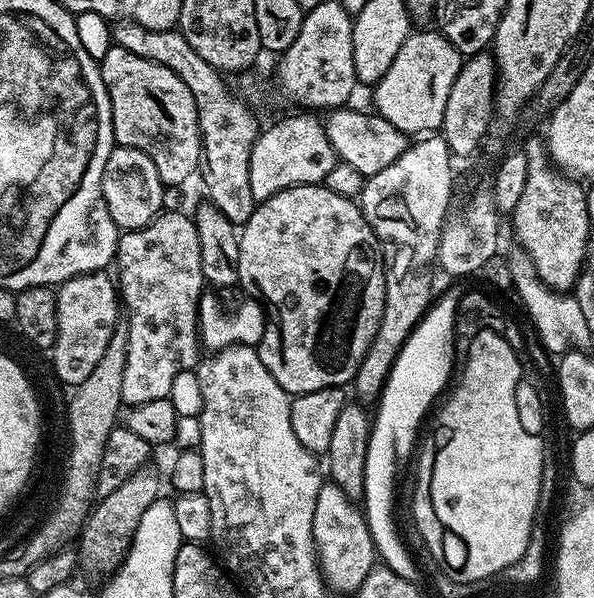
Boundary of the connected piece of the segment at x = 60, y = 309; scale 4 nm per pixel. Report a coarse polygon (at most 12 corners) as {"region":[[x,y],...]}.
{"region":[[106,271],[58,285],[53,372],[78,386],[121,320]]}

